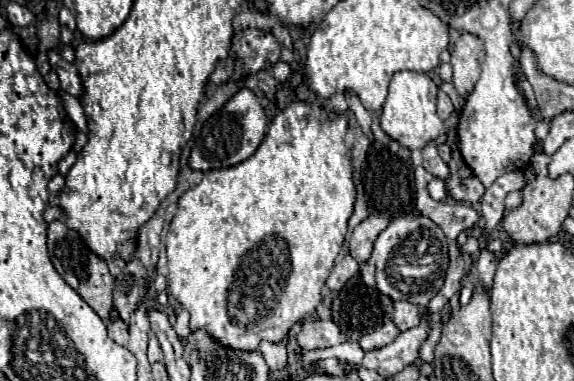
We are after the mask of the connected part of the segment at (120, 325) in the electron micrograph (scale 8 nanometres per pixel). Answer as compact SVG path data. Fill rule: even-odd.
M112 307L112 311L110 311L110 315L116 317L116 319L110 319L110 321L106 323L108 335L110 335L118 345L126 345L126 343L128 343L128 325L120 319L120 315L118 315L118 311L116 311L114 307Z

